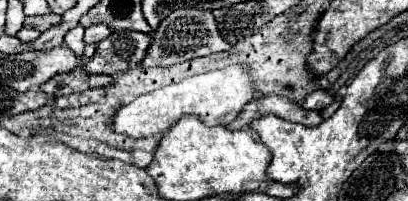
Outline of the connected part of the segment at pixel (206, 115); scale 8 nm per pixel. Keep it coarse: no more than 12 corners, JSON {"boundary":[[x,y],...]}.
{"boundary":[[242,65],[140,95],[114,113],[132,139],[184,115],[224,127],[260,97]]}

